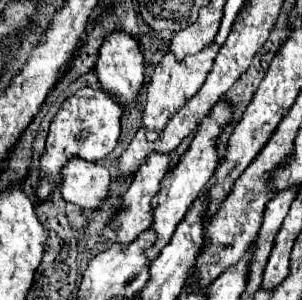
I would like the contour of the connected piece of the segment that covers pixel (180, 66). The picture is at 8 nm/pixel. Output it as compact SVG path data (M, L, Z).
M210 43L208 47L204 47L198 55L190 55L186 57L184 61L176 61L176 57L168 51L162 61L156 65L154 69L154 75L152 75L152 81L148 85L148 103L146 103L146 109L142 113L142 125L148 131L148 137L150 139L156 139L156 133L166 127L166 123L172 119L172 115L192 97L196 95L196 91L202 87L216 55L218 55L218 49L220 45L218 43Z

